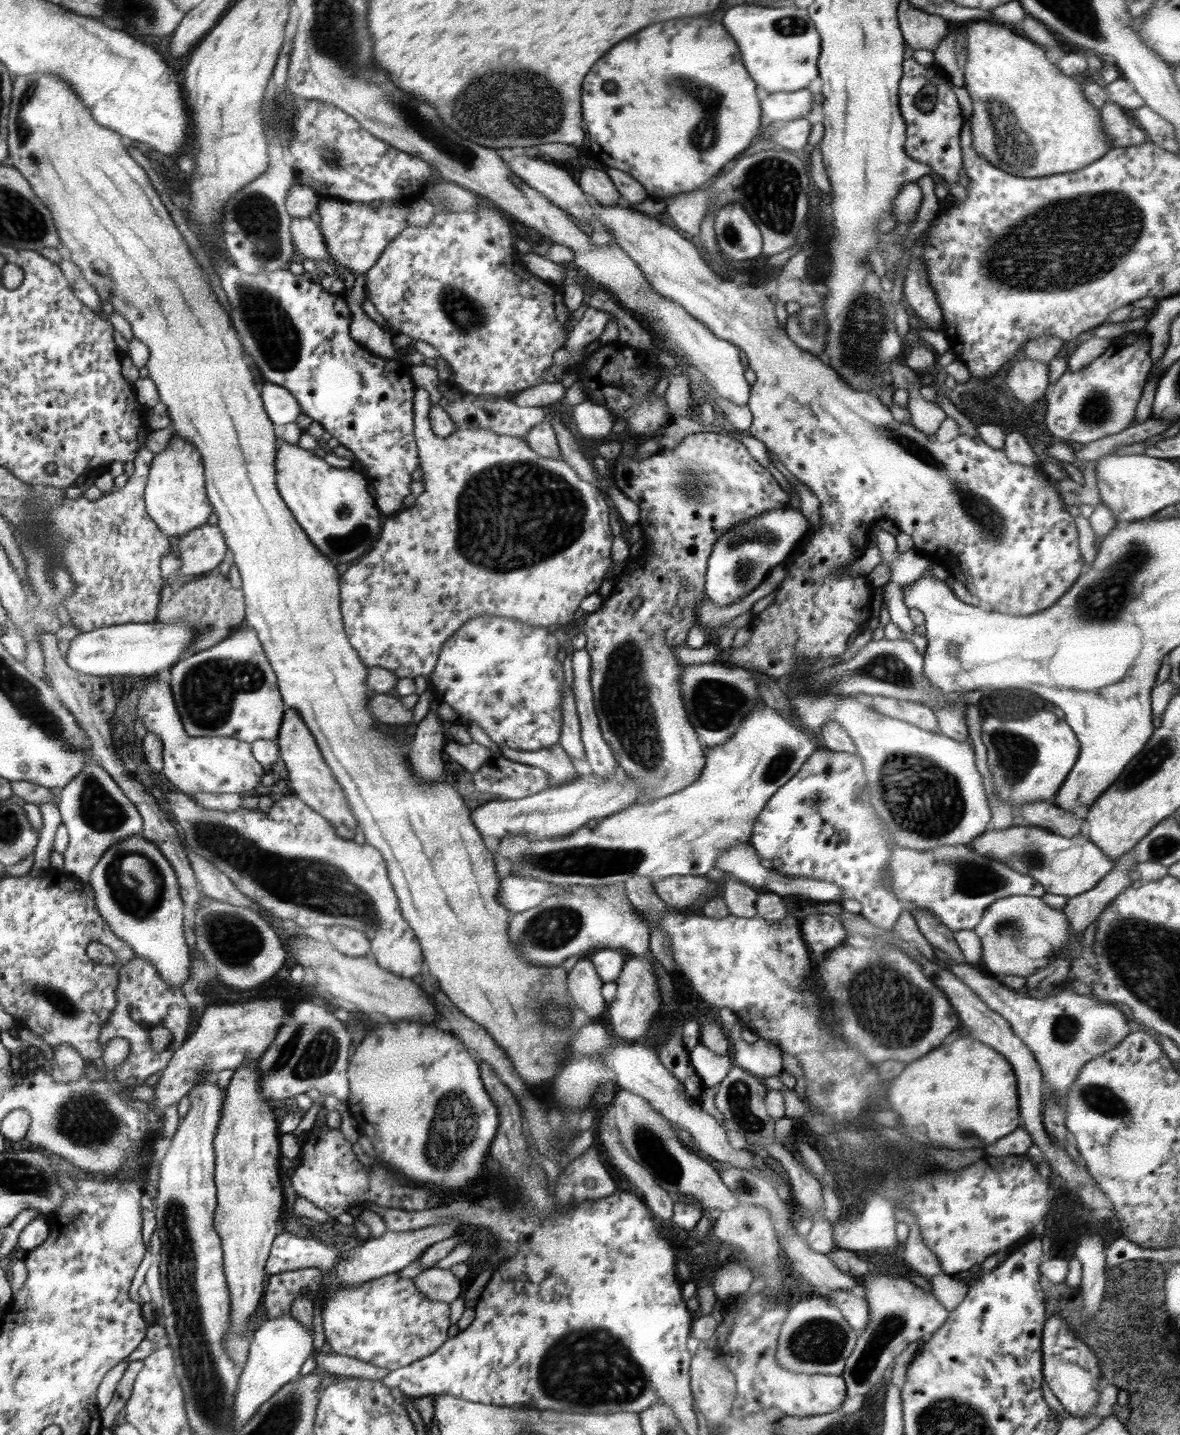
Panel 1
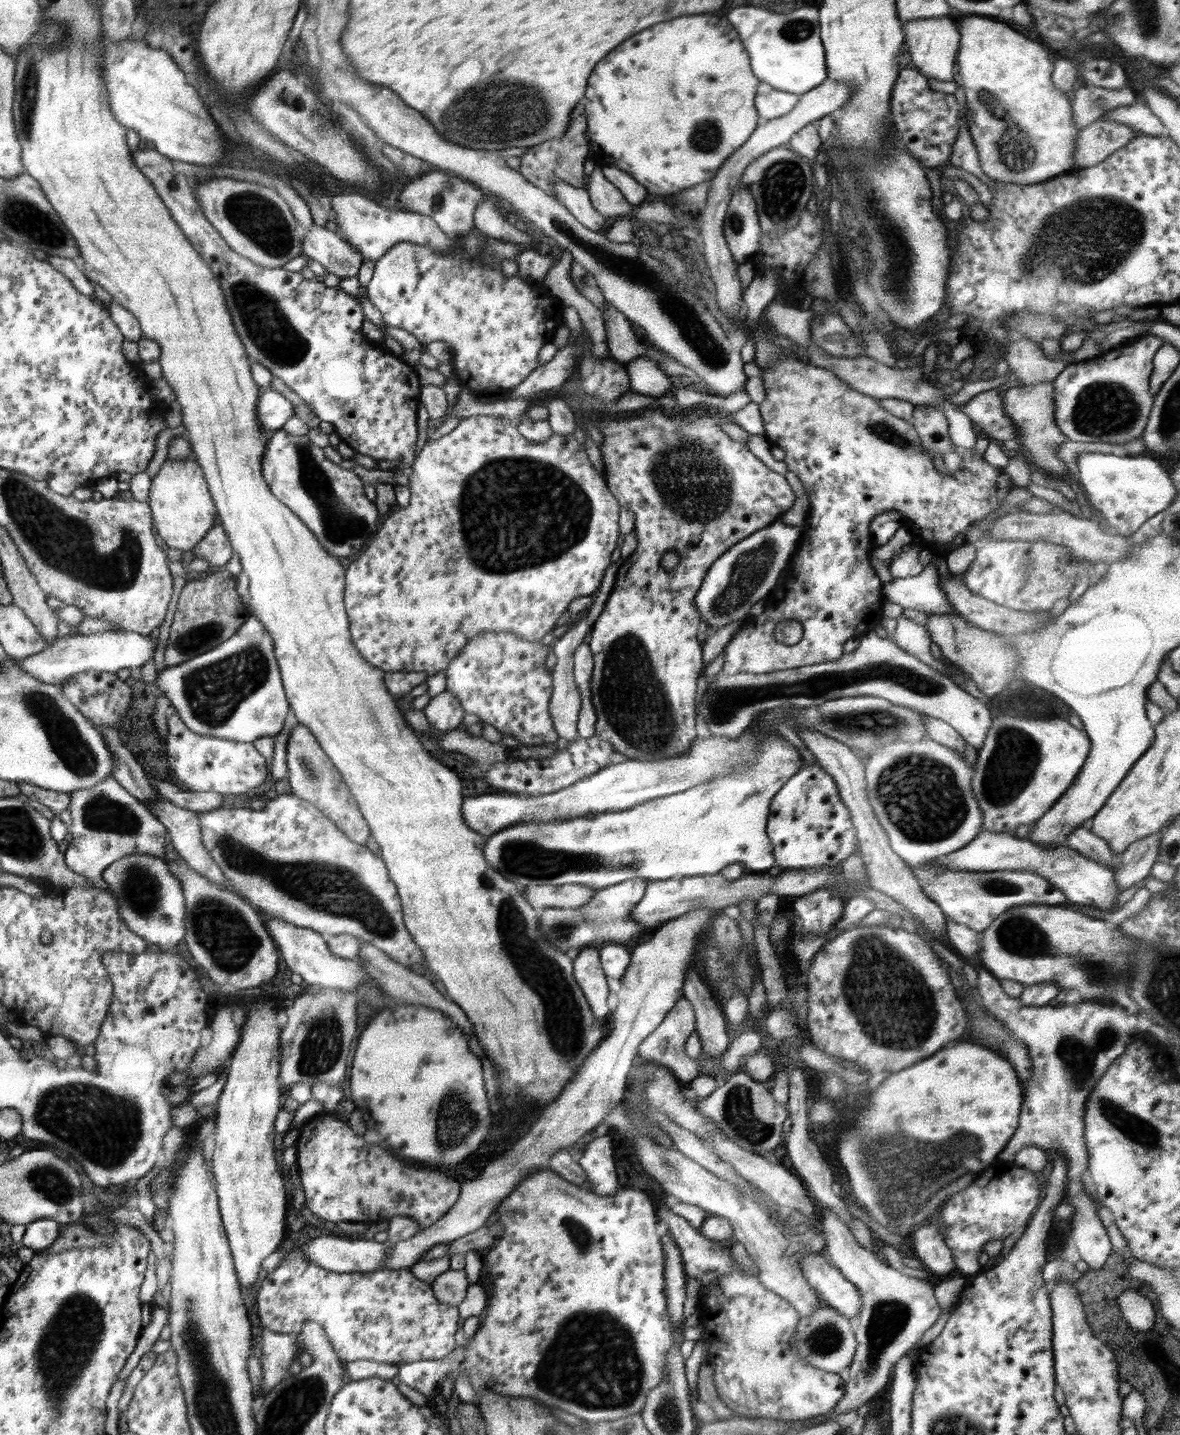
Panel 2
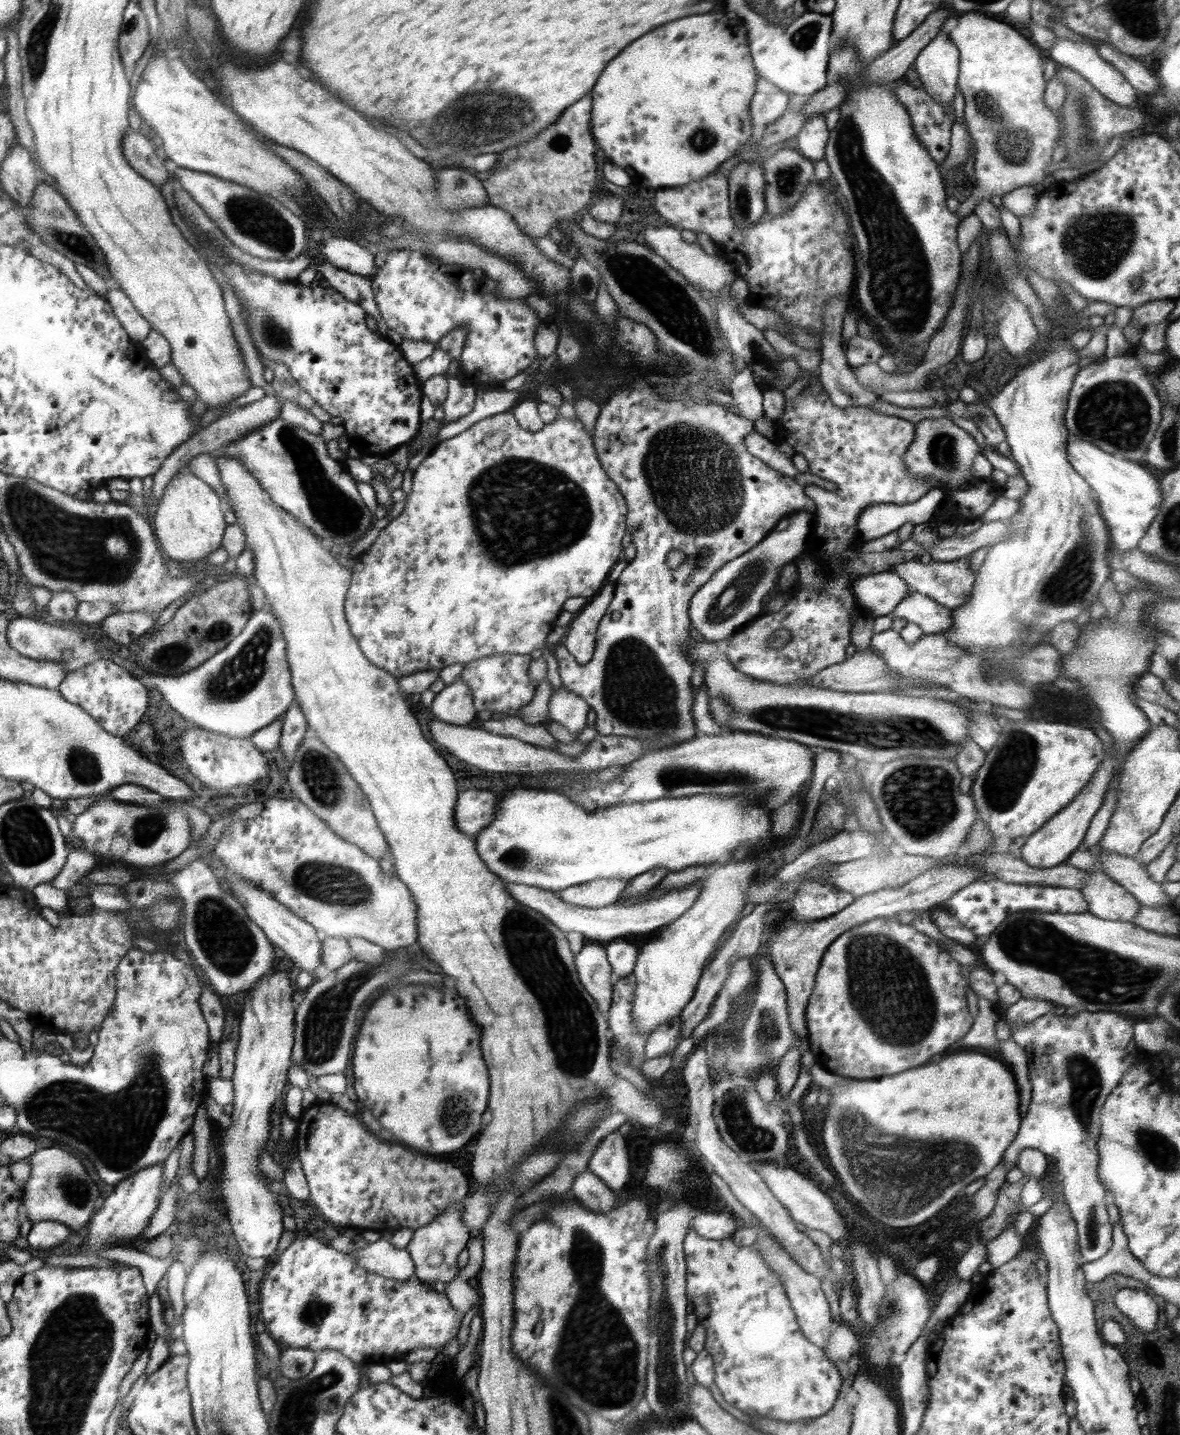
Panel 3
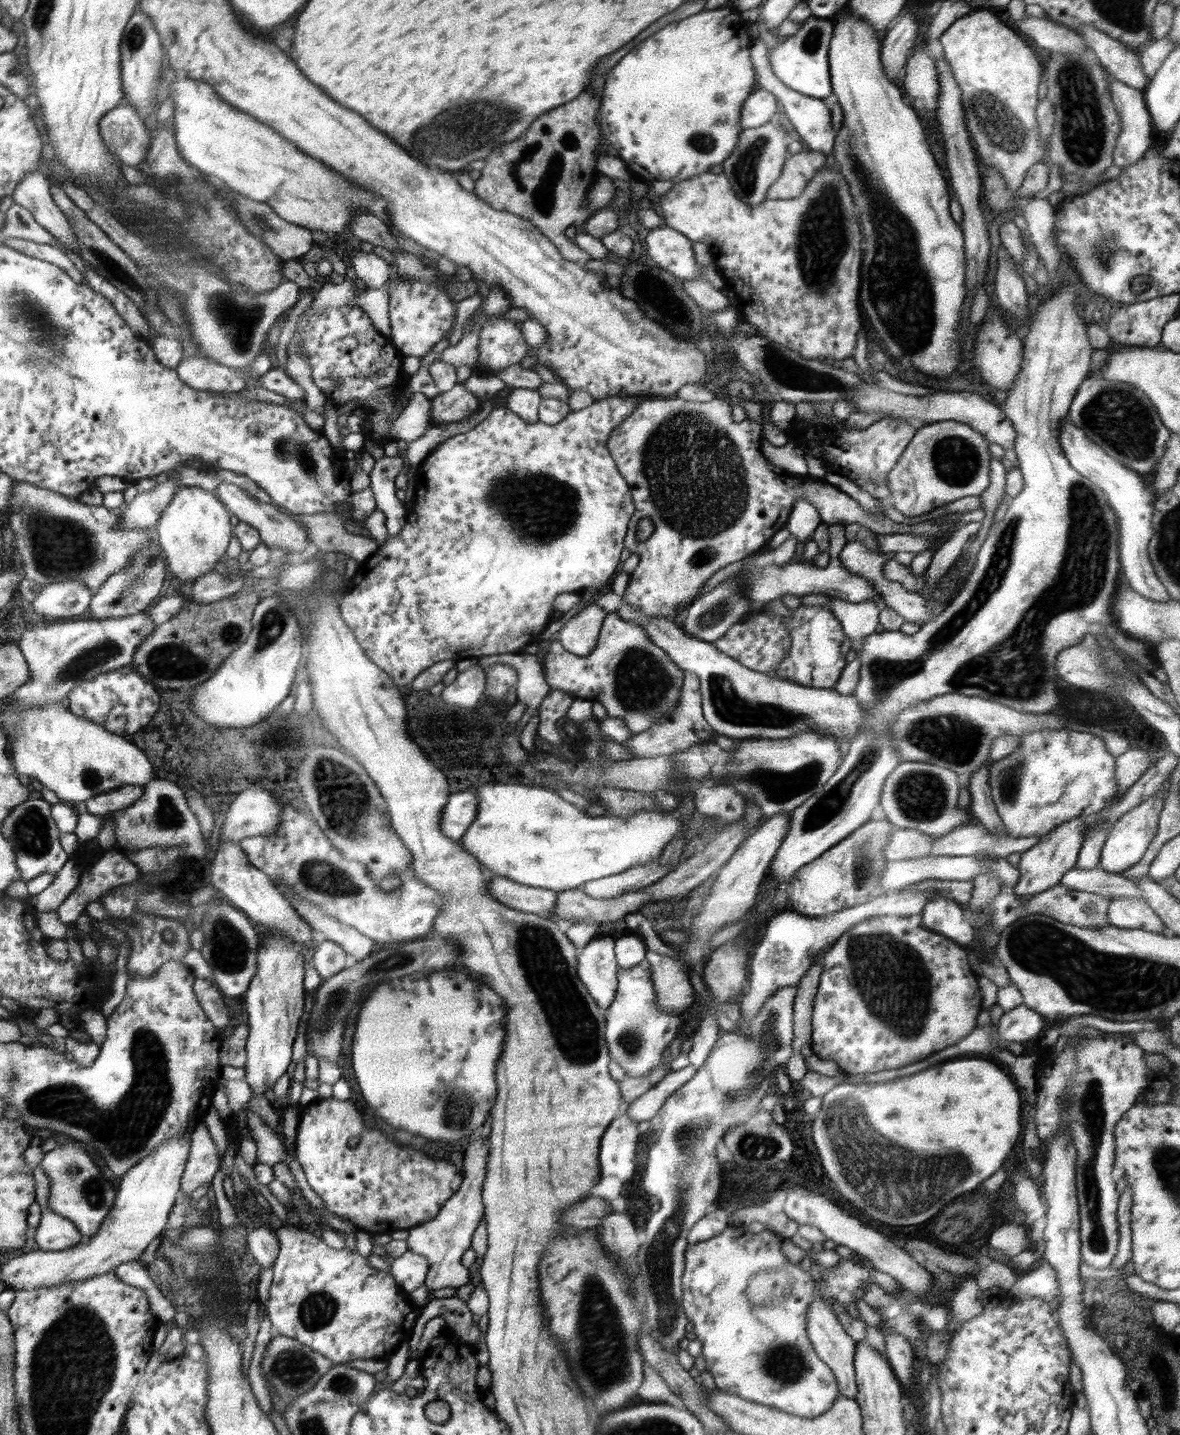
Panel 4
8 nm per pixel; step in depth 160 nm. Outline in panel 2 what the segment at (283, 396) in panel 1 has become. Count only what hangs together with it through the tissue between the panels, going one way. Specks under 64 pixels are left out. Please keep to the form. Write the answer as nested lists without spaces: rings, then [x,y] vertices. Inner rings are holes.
[[[271,387],[262,389],[257,402],[257,417],[264,430],[273,433],[282,429],[294,414],[294,406],[281,393]]]

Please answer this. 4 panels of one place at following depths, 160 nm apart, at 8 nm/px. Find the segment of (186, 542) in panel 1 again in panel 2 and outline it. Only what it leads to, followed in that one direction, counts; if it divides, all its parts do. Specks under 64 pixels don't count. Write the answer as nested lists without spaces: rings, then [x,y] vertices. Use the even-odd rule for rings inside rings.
[[[221,524],[214,525],[192,550],[195,558],[206,559],[211,568],[224,566],[232,558],[233,548]]]

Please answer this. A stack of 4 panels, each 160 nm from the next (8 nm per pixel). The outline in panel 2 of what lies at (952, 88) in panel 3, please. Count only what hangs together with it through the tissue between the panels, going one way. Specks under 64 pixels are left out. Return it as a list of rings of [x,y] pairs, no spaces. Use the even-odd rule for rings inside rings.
[[[944,17],[917,18],[907,20],[904,24],[906,45],[909,46],[910,60],[928,79],[953,82],[956,73],[956,52],[959,49],[961,34],[954,21]]]

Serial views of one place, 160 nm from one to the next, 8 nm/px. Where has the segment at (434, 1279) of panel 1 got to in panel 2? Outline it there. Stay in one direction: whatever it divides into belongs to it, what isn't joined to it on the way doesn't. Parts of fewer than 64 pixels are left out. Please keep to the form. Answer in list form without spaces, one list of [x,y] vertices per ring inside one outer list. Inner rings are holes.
[[[448,1270],[431,1283],[436,1298],[450,1306],[458,1306],[464,1300],[468,1286],[464,1270]]]

